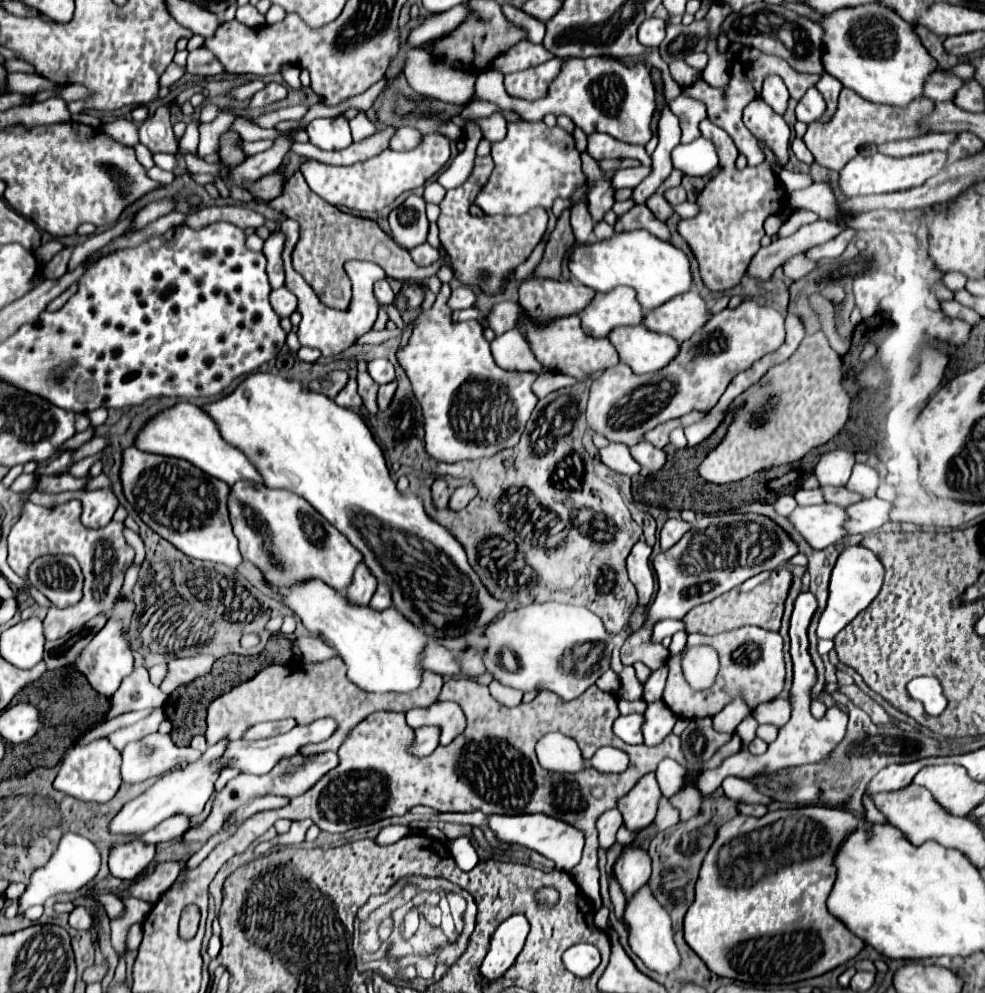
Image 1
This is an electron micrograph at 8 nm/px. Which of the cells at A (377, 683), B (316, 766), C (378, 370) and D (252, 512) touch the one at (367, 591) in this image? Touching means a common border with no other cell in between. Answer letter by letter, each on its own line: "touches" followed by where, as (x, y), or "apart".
A: touches (353, 601)
B: apart
C: apart
D: touches (352, 575)

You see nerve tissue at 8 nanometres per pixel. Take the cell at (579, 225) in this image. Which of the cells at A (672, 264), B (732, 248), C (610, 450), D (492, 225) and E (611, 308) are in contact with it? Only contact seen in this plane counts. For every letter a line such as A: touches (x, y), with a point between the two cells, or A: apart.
A: touches (584, 242)
B: apart
C: apart
D: apart
E: apart

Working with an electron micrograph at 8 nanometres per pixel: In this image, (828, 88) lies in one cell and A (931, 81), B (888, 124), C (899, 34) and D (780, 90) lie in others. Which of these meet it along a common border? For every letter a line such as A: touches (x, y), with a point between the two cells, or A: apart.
A: apart
B: touches (834, 112)
C: touches (835, 78)
D: apart

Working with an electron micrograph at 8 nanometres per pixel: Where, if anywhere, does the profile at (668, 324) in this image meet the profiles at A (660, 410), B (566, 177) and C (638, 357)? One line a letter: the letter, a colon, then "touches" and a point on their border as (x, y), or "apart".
A: touches (695, 331)
B: apart
C: touches (660, 333)

